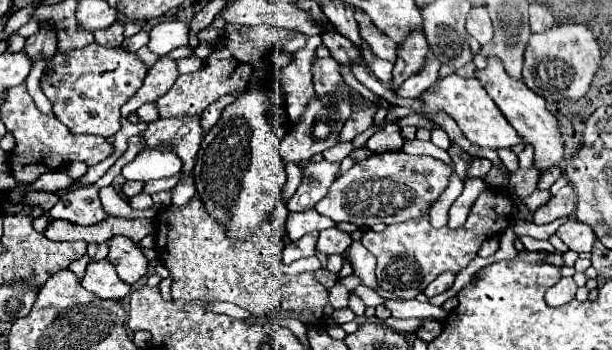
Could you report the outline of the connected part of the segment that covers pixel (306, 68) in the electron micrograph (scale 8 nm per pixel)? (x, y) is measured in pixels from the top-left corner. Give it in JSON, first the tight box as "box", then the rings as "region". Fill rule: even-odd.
{"box":[277,35,322,125],"region":[[[320,35],[310,37],[310,41],[306,43],[306,47],[300,49],[298,53],[294,53],[294,61],[288,67],[277,71],[277,79],[284,85],[284,89],[286,89],[288,117],[290,117],[290,121],[294,125],[300,121],[306,105],[314,97],[314,85],[312,85],[310,65],[312,65],[314,49],[318,45],[322,45]]]}

